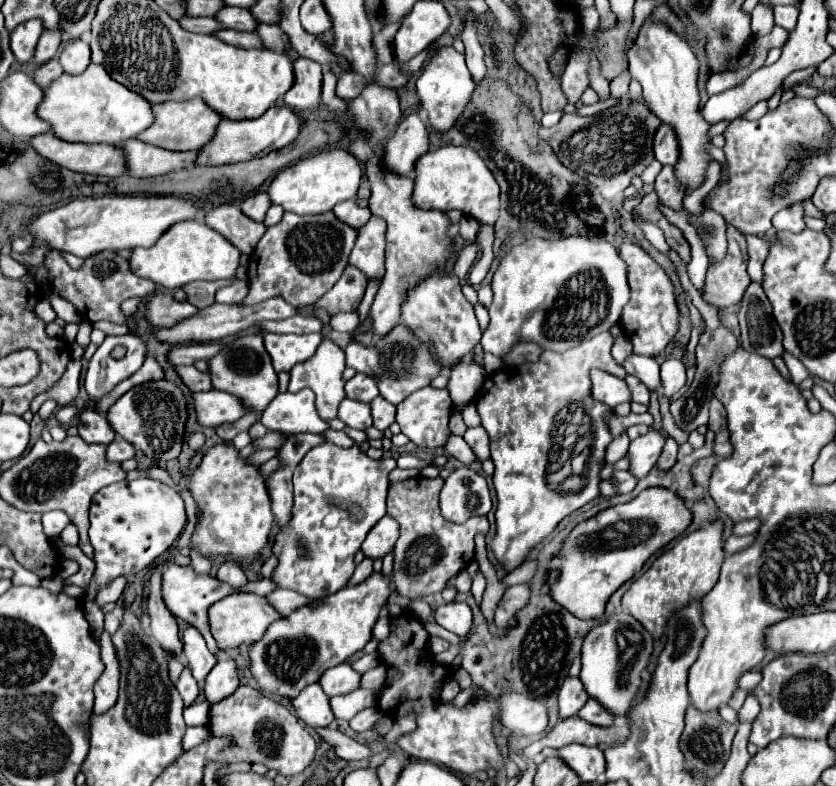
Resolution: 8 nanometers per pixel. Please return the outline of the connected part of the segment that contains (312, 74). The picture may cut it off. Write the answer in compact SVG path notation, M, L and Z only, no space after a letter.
M309 58L293 60L293 86L285 94L285 104L293 110L311 110L321 98L321 66Z

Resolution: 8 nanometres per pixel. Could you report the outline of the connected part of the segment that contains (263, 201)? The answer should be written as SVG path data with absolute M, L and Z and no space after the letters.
M255 194L251 198L247 198L239 208L245 216L249 216L255 222L263 222L267 210L269 210L269 196L267 194Z

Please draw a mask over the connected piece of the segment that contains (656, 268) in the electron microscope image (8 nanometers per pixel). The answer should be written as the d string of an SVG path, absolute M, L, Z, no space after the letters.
M623 244L619 248L619 254L627 264L627 280L631 288L631 300L625 306L623 318L621 318L621 324L627 330L625 336L631 340L635 354L655 356L669 344L669 340L677 332L679 308L675 302L673 284L663 272L663 268L643 248L635 244Z

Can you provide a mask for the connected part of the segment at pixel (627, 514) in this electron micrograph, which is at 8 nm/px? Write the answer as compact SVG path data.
M647 488L631 502L607 508L597 518L581 522L557 554L563 558L563 564L559 568L559 580L551 586L553 600L577 618L601 618L609 596L623 582L631 580L657 550L683 534L691 520L691 510L675 490Z

